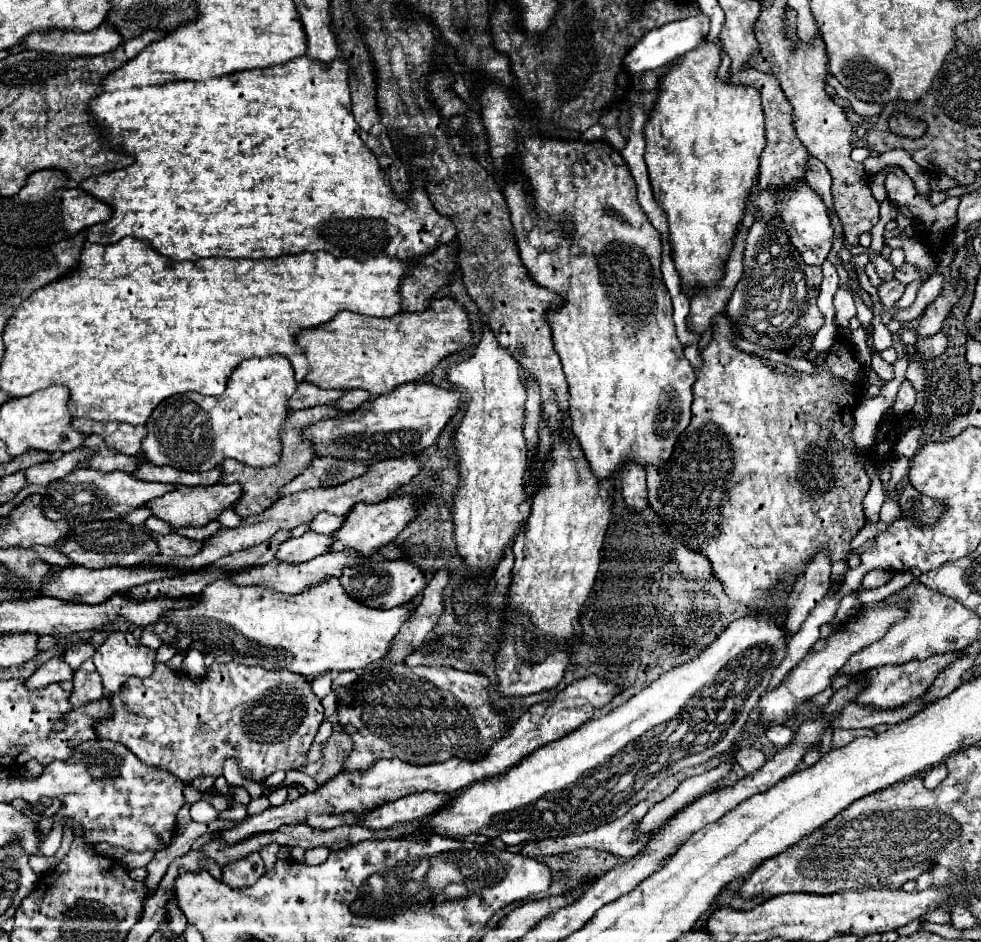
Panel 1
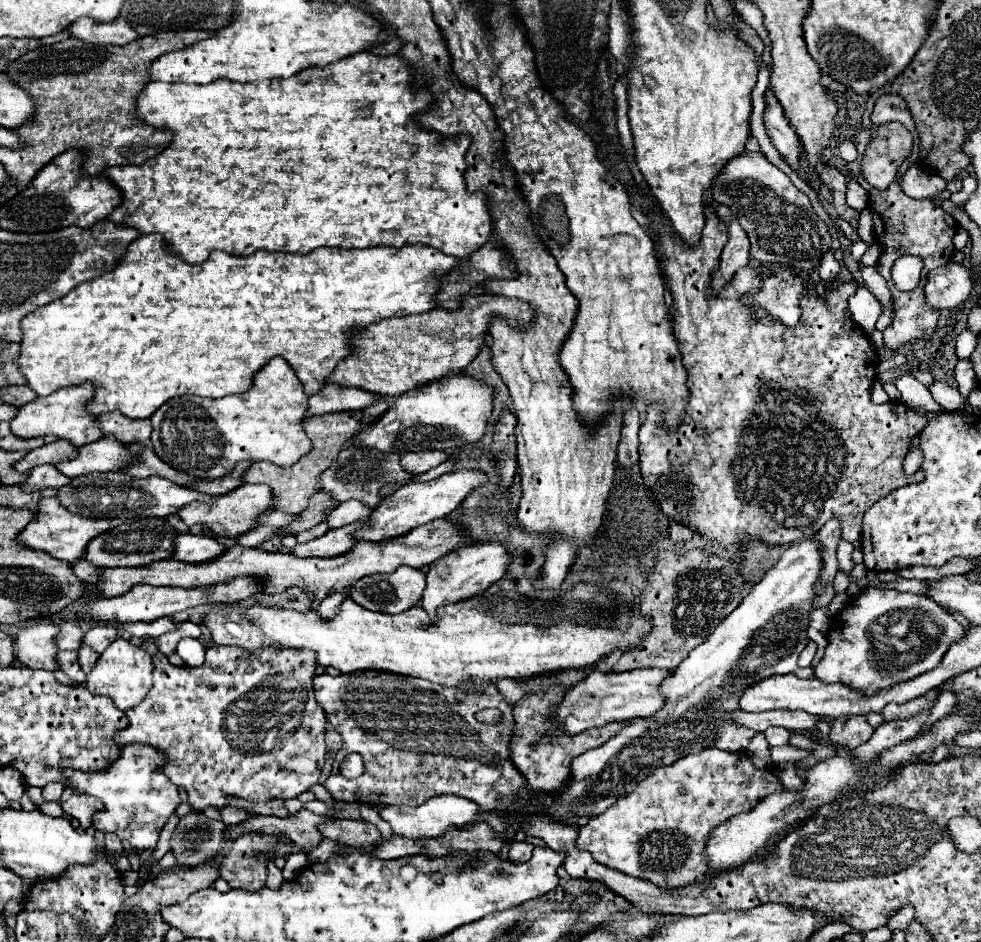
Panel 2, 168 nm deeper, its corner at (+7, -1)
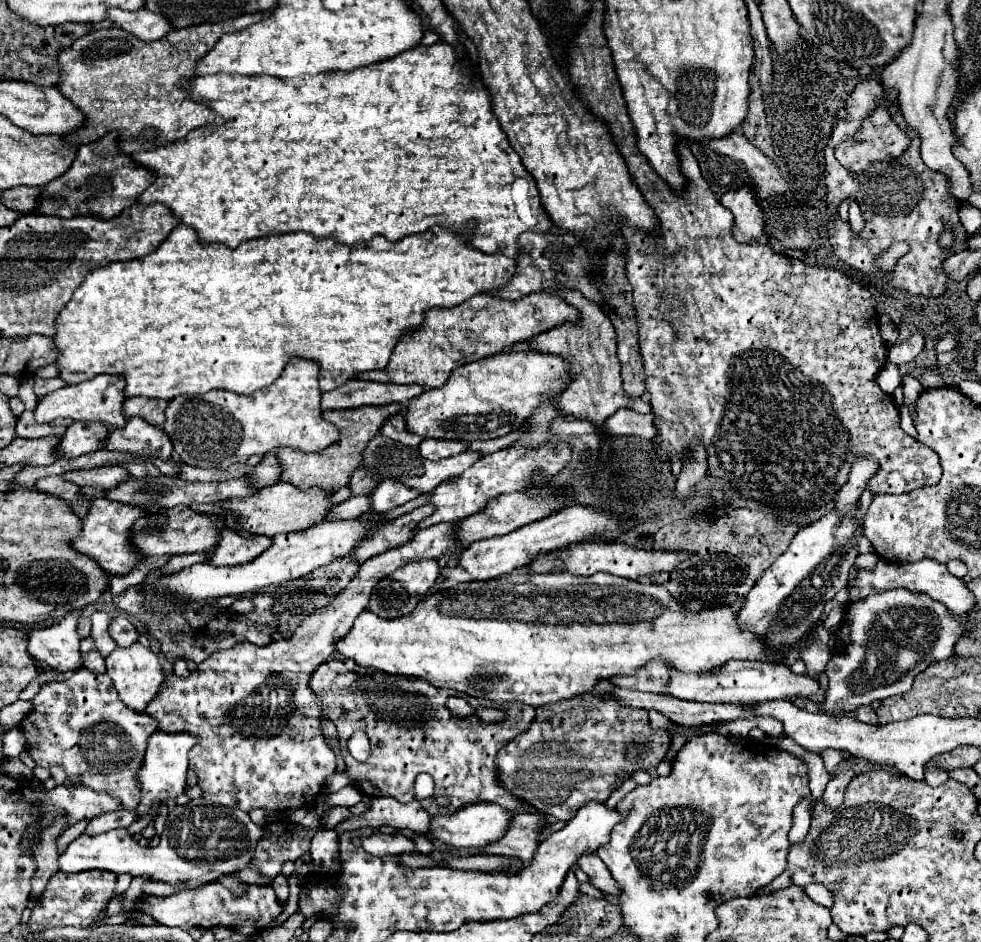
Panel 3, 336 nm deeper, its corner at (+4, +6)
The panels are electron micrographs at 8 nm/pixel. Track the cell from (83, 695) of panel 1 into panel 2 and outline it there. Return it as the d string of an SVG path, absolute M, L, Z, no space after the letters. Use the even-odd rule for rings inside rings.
M83 646L83 648L79 650L79 664L81 664L81 670L83 670L85 674L89 674L89 670L93 670L93 666L95 666L97 658L99 658L99 654L97 654L97 652L93 652L91 648Z

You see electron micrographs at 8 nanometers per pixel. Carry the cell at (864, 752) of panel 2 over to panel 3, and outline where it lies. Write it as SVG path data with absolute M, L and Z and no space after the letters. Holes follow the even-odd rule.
M852 759L848 761L848 765L846 765L846 773L836 773L832 779L830 779L830 783L828 783L828 787L826 787L826 791L824 791L824 795L822 795L822 801L824 801L824 805L830 809L830 811L836 811L836 809L840 809L840 803L844 801L844 791L846 791L846 785L848 785L848 781L854 777L854 763L852 763Z

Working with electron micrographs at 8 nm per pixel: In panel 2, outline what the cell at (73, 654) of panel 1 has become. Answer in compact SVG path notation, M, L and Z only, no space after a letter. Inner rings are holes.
M93 626L87 630L85 638L83 638L83 646L93 648L95 652L101 654L101 650L105 650L113 640L117 638L117 630L115 626Z

